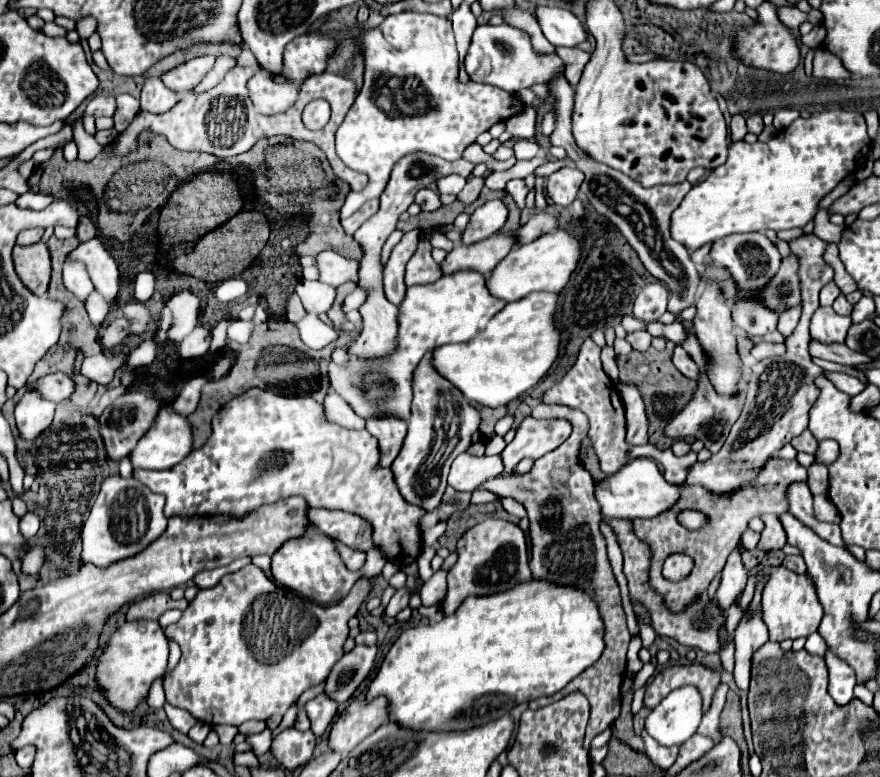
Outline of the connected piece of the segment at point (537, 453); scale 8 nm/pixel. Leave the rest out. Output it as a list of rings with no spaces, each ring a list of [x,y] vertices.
[[[526,415],[516,427],[516,437],[502,451],[504,473],[514,473],[514,467],[524,457],[540,459],[548,451],[562,445],[572,431],[572,425],[566,419],[536,419]]]

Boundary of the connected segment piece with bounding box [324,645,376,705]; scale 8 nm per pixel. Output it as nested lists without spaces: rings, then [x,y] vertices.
[[[356,645],[350,653],[346,653],[330,671],[326,679],[326,693],[338,701],[340,705],[346,703],[356,687],[366,679],[374,665],[376,657],[376,647],[362,647]]]

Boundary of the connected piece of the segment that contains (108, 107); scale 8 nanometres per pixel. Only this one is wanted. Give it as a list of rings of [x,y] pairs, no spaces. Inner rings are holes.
[[[98,95],[98,97],[90,99],[90,103],[86,107],[86,113],[94,115],[94,117],[100,117],[100,115],[112,117],[114,109],[116,109],[116,101],[114,101],[112,95]]]

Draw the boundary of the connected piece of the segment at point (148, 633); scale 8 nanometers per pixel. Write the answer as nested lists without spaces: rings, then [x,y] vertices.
[[[132,621],[124,623],[104,647],[104,655],[98,661],[98,681],[106,689],[106,697],[114,707],[132,711],[138,701],[146,699],[150,683],[162,677],[168,663],[168,643],[158,621]]]

